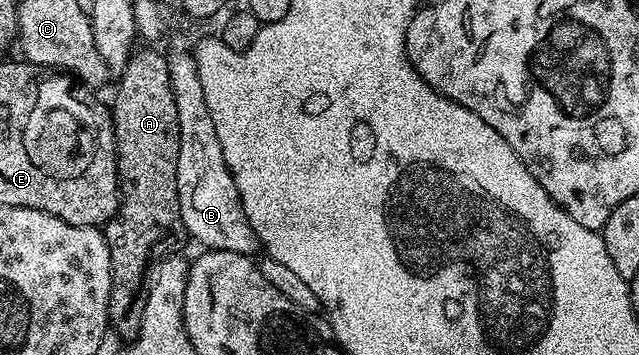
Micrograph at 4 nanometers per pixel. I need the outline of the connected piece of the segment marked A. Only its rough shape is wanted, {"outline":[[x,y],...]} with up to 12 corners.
{"outline":[[142,47],[112,104],[120,203],[104,231],[110,324],[186,236],[168,62]]}

